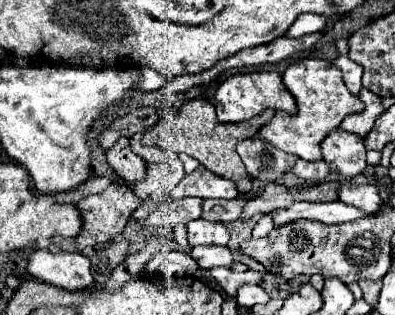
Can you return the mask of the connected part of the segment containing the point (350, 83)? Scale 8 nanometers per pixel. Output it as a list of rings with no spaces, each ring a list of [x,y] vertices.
[[[339,56],[339,58],[335,58],[335,64],[337,64],[337,68],[343,72],[343,80],[345,80],[347,88],[357,96],[359,90],[361,90],[363,68],[361,68],[357,62],[353,62],[351,58],[347,58],[347,56]]]

